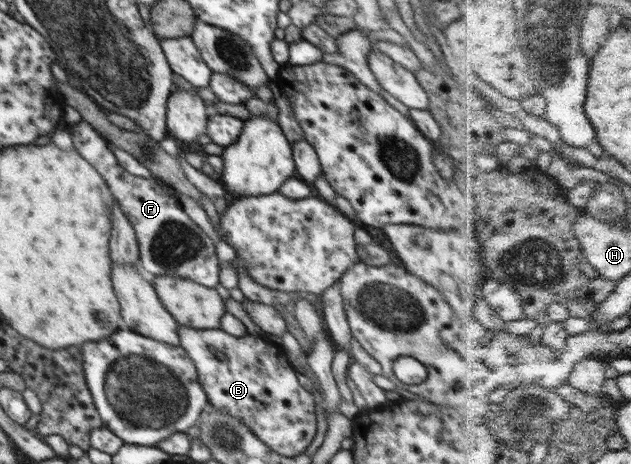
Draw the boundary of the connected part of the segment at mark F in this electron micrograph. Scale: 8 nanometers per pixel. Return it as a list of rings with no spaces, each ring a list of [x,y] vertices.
[[[81,119],[75,126],[68,128],[68,131],[75,151],[102,175],[113,197],[120,203],[121,210],[132,224],[139,245],[141,267],[145,274],[149,277],[185,277],[208,288],[218,285],[221,263],[216,256],[214,239],[208,238],[186,215],[178,193],[161,181],[138,177],[126,171],[118,164],[111,151],[111,144],[85,120]]]

